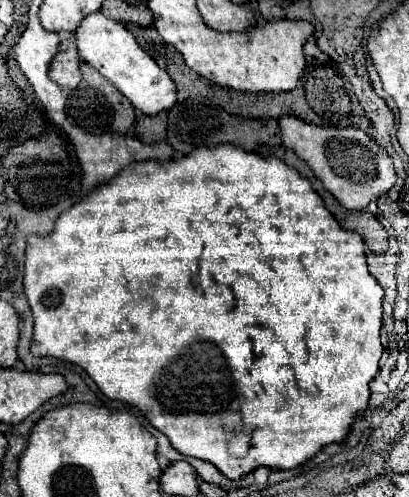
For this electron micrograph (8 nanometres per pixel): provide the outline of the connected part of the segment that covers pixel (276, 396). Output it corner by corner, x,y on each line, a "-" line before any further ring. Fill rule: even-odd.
233,144
197,148
179,162
135,162
119,172
111,182
97,186
85,200
73,204
59,216
55,230
47,238
27,238
23,284
35,320
31,344
33,356
53,356
81,366
105,396
139,408
151,426
169,438
177,452
211,462
231,480
239,480
257,466
277,470
297,468
313,458
323,446
343,442
351,424
367,408
369,382
375,378
379,358
383,354
383,346
379,342
383,288
367,270
365,244
361,236
347,232
337,224
319,194
311,188
309,180
301,178
297,170
289,168
279,158
261,158
259,154
245,152
-
231,412
241,414
241,422
249,432
249,452
243,458
227,454
229,430
225,426
225,418

